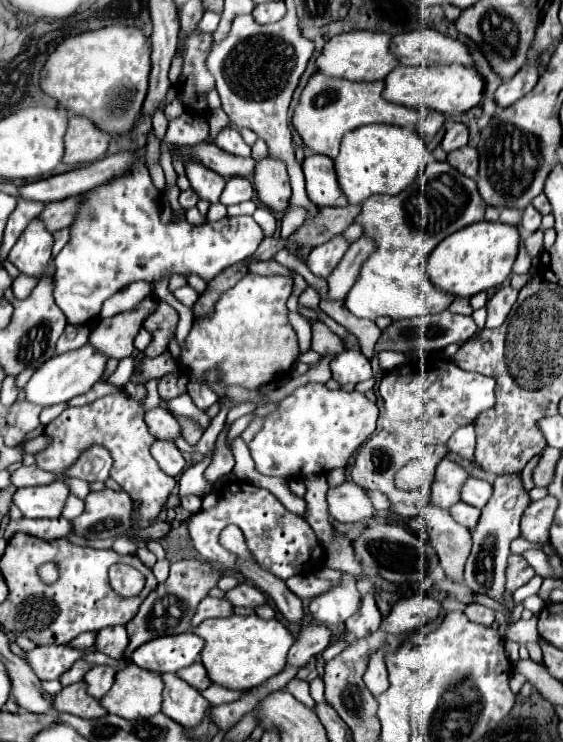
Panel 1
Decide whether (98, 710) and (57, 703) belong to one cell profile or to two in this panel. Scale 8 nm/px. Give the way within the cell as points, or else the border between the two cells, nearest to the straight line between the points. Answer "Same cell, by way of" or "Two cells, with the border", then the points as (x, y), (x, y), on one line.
Same cell, by way of (90, 711)

